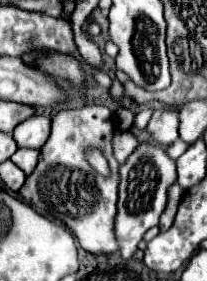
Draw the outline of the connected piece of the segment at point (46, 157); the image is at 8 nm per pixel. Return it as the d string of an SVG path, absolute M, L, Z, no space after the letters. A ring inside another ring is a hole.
M85 105L81 109L65 109L51 117L51 135L41 147L39 165L27 177L19 189L23 201L41 211L43 215L61 219L77 237L79 245L87 253L113 253L117 241L113 233L113 221L117 213L117 187L119 187L119 163L113 157L111 139L117 131L115 113L103 105ZM87 145L99 145L109 161L111 177L99 177L85 161L83 153Z

